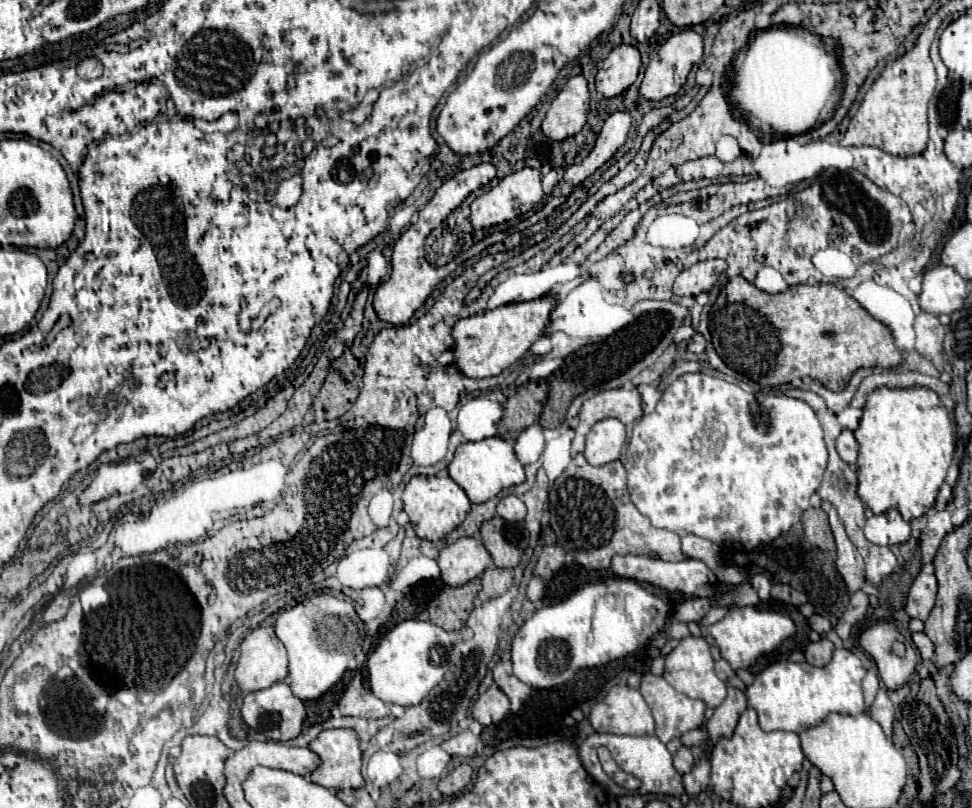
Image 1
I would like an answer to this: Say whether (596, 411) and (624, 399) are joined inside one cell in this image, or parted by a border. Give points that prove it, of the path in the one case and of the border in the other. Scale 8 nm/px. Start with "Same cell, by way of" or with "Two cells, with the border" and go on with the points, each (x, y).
Same cell, by way of (609, 404)

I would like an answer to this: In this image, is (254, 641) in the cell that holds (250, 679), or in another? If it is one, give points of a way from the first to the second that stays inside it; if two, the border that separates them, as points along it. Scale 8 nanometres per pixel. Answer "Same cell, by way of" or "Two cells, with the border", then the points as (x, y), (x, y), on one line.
Same cell, by way of (261, 659)

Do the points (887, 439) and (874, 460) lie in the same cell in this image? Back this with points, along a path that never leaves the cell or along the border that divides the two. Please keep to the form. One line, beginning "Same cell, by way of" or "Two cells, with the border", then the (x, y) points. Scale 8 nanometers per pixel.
Same cell, by way of (883, 450)

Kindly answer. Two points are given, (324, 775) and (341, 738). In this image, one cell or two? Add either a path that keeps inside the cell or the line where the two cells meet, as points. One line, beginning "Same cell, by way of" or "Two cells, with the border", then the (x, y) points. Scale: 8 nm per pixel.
Same cell, by way of (341, 748)

